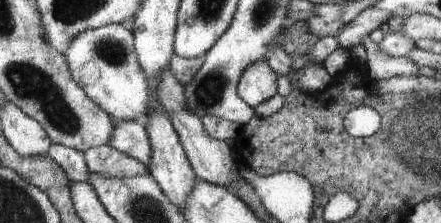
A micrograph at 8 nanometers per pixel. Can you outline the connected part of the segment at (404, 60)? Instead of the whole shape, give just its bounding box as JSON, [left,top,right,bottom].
[361,36,418,80]

